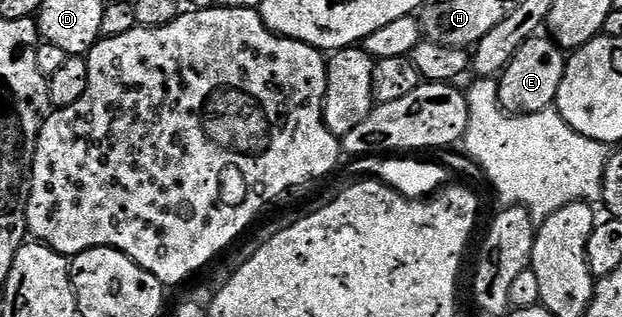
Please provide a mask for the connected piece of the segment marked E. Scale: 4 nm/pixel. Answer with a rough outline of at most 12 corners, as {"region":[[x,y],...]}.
{"region":[[550,36],[527,40],[497,79],[507,114],[558,101],[567,55]]}

